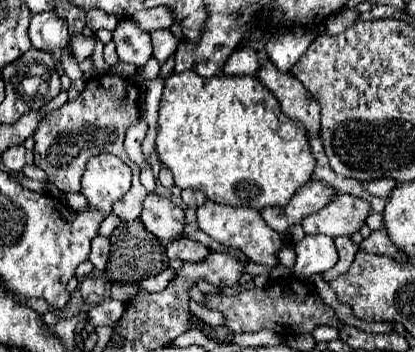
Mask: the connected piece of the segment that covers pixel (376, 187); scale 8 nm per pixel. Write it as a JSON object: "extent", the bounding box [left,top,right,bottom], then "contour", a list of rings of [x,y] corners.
{"extent":[361,179,395,199],"contour":[[[381,179],[381,181],[367,181],[367,183],[361,183],[371,195],[375,197],[381,197],[381,199],[387,199],[391,195],[391,191],[395,189],[395,181],[389,181],[389,179]]]}

